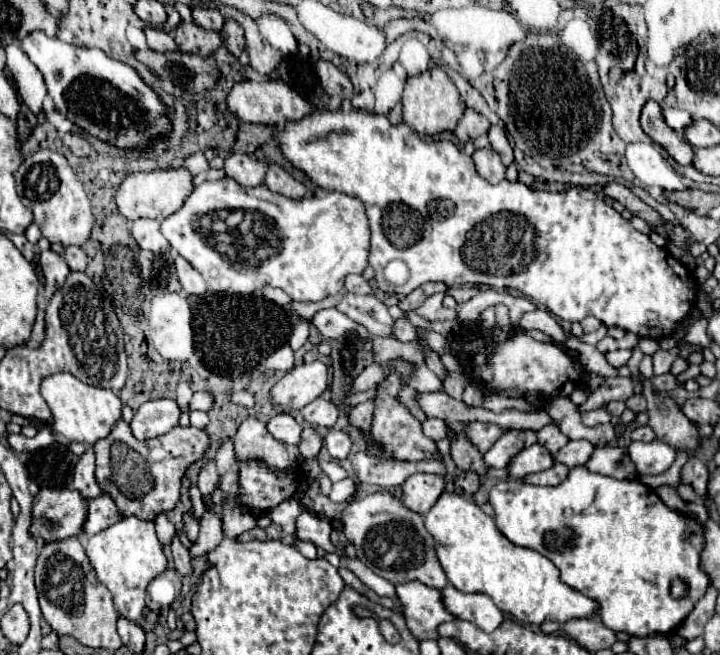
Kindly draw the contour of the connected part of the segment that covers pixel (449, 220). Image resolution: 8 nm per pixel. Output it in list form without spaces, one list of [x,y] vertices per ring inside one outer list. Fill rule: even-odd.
[[[338,108],[338,110],[323,109],[319,112],[312,112],[308,116],[304,116],[298,122],[286,122],[282,128],[278,128],[274,132],[274,138],[282,150],[282,154],[292,162],[294,168],[298,168],[300,172],[306,174],[308,180],[312,180],[316,186],[324,188],[324,190],[336,190],[336,192],[344,192],[348,196],[358,198],[364,208],[366,208],[366,216],[368,216],[368,224],[370,224],[370,256],[368,256],[368,264],[374,268],[376,276],[376,284],[380,290],[388,292],[388,294],[410,294],[412,290],[416,290],[418,286],[426,284],[426,282],[444,282],[446,286],[462,286],[462,284],[478,284],[478,286],[488,286],[488,288],[518,288],[522,294],[530,296],[534,302],[544,304],[552,314],[560,316],[562,320],[568,322],[580,322],[586,316],[596,316],[600,322],[604,322],[606,326],[618,326],[626,332],[636,334],[638,338],[652,338],[652,340],[662,340],[662,338],[670,338],[680,326],[682,320],[688,316],[690,308],[694,306],[696,300],[696,284],[690,290],[688,286],[688,270],[682,262],[678,262],[666,248],[656,246],[646,234],[634,230],[630,226],[628,220],[624,220],[612,206],[604,204],[604,200],[598,200],[594,192],[584,190],[584,188],[570,188],[568,192],[562,194],[554,194],[554,192],[538,192],[532,190],[528,186],[524,186],[522,182],[508,182],[502,180],[498,184],[490,184],[488,180],[480,178],[478,172],[474,170],[472,158],[462,154],[458,147],[449,141],[444,140],[424,140],[420,136],[416,136],[414,132],[410,132],[410,128],[402,122],[402,124],[390,124],[390,120],[384,114],[370,114],[366,110],[346,110],[346,108]],[[308,124],[314,124],[316,128],[308,128]],[[390,260],[404,260],[410,268],[410,278],[406,280],[406,284],[402,286],[394,286],[390,282],[386,282],[384,278],[384,266]]]

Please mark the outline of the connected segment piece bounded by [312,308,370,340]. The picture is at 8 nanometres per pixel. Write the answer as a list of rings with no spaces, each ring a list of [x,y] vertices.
[[[326,308],[326,310],[320,310],[314,314],[312,318],[312,324],[320,330],[320,334],[326,338],[326,340],[336,340],[338,336],[344,336],[344,334],[358,334],[362,338],[368,338],[368,330],[364,330],[364,326],[352,322],[346,314],[342,314],[340,310],[336,308]]]

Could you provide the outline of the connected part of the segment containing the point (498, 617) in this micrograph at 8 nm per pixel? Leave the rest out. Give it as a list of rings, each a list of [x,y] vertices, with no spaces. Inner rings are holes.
[[[448,584],[442,594],[450,614],[460,620],[474,622],[484,632],[496,630],[496,626],[500,626],[500,622],[504,620],[504,614],[494,606],[492,598],[488,598],[486,594],[464,594],[452,584]]]

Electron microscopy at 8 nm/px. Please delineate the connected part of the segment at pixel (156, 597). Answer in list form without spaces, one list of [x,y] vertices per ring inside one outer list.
[[[166,570],[164,574],[156,576],[148,586],[148,604],[150,608],[166,608],[170,606],[176,596],[180,594],[182,580],[176,570]]]

